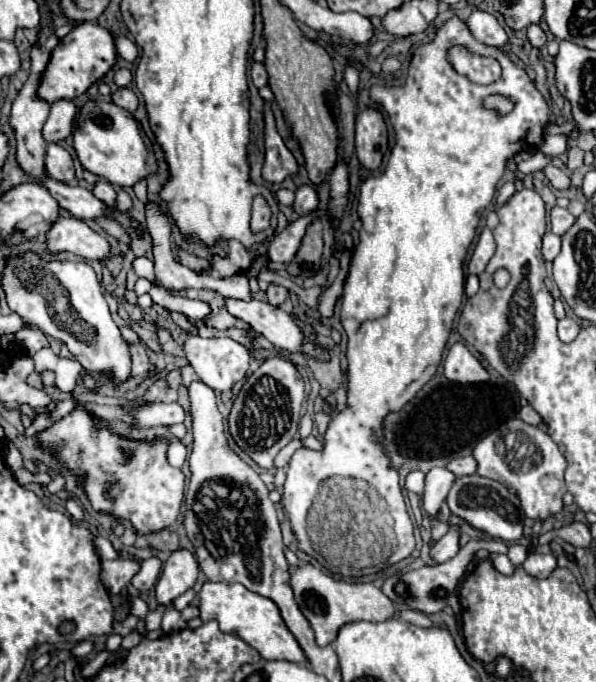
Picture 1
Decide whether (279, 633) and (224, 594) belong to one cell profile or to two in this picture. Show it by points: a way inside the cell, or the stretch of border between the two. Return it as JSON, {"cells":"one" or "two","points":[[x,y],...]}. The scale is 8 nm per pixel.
{"cells":"one","points":[[249,619]]}

